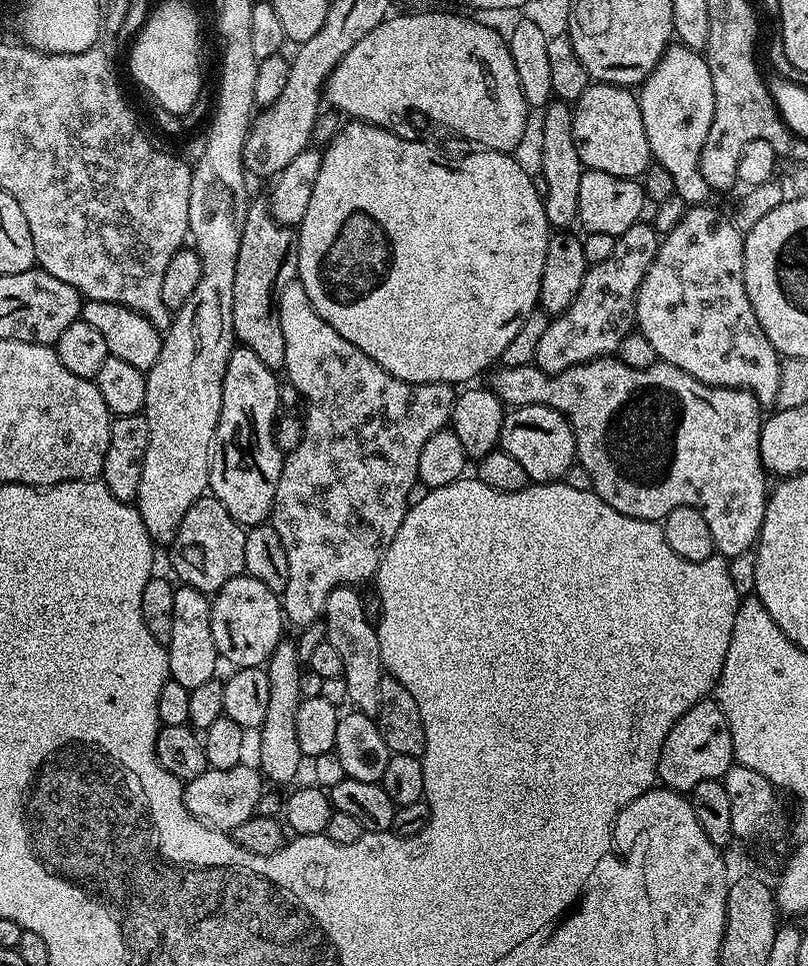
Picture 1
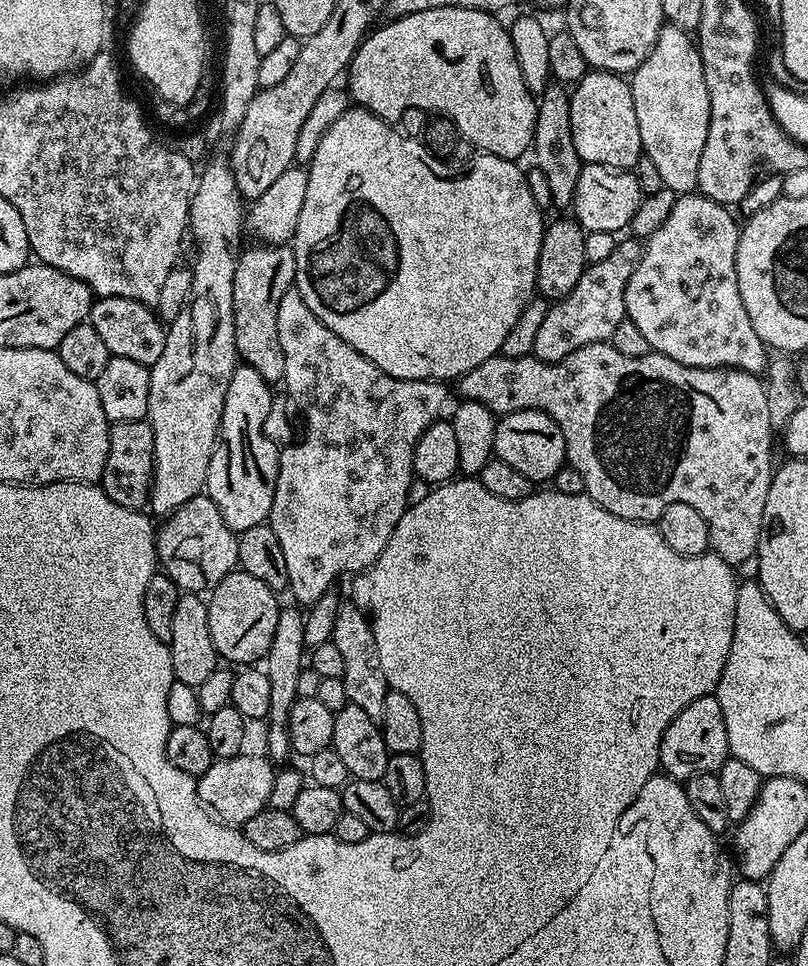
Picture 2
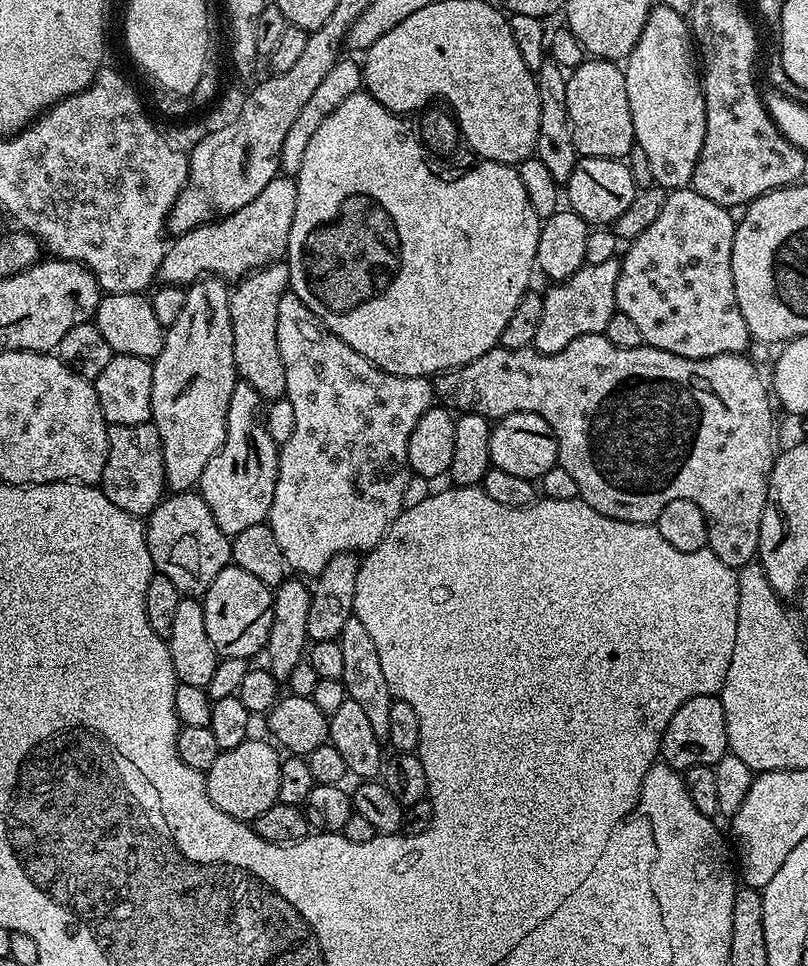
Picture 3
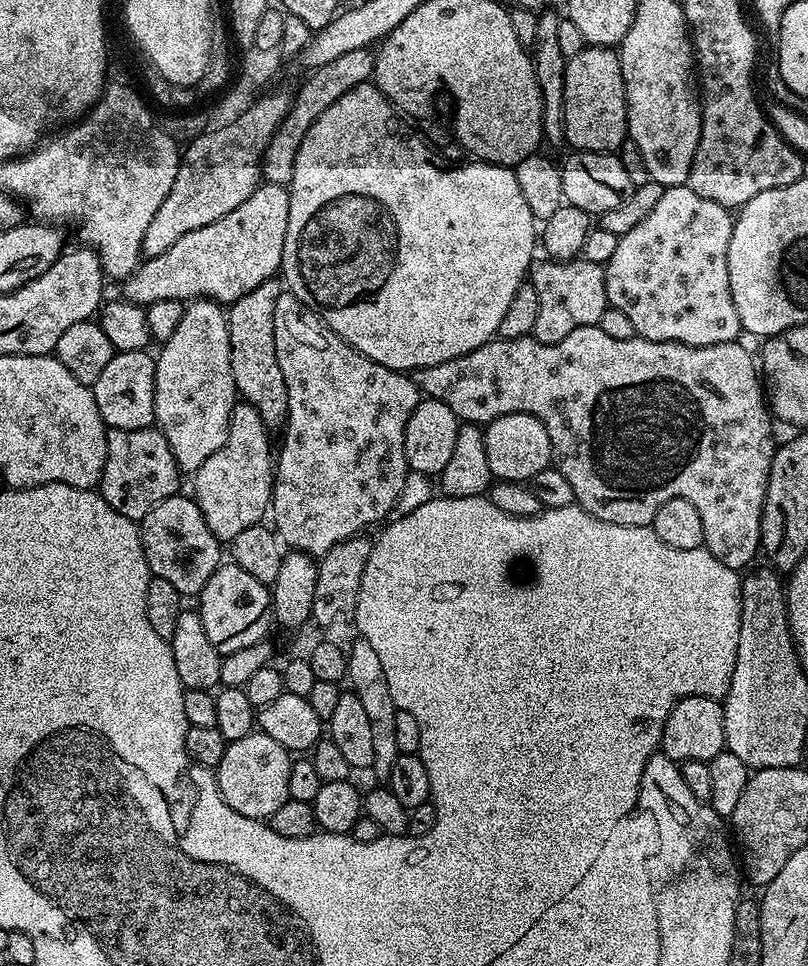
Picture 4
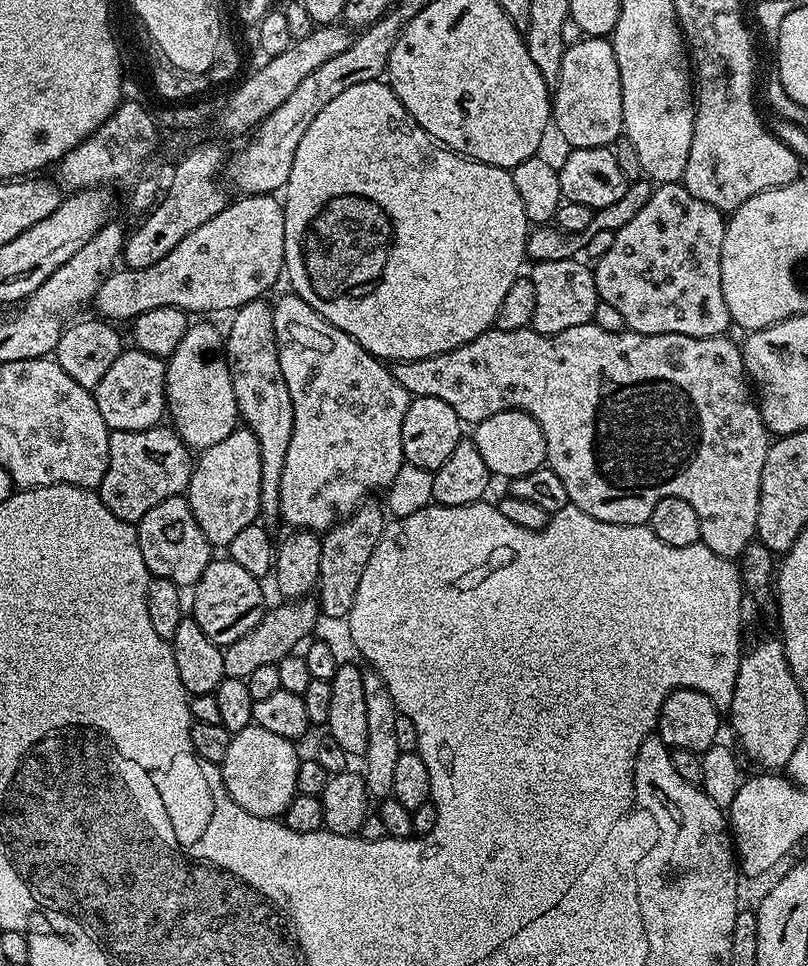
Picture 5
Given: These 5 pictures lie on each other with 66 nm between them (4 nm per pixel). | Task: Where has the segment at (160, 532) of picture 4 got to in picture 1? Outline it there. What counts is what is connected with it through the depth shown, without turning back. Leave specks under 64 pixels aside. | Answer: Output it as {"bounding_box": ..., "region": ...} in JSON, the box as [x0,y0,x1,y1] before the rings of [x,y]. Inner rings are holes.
{"bounding_box":[170,494,246,594],"region":[[[205,494],[194,502],[194,506],[190,506],[190,510],[186,510],[186,518],[182,518],[182,526],[178,526],[170,551],[172,568],[177,576],[175,579],[180,579],[181,585],[196,588],[205,594],[215,594],[235,576],[245,575],[246,528],[230,518],[226,506],[222,506],[216,496]]]}

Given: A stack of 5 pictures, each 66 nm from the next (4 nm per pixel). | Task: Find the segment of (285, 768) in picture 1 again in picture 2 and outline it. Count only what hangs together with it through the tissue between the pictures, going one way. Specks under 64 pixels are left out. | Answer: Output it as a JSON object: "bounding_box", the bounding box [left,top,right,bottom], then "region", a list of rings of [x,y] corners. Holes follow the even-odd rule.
{"bounding_box":[264,605,306,764],"region":[[[289,605],[280,609],[274,639],[264,659],[264,669],[270,681],[270,710],[266,717],[269,726],[266,754],[276,764],[285,763],[287,761],[285,759],[292,754],[289,746],[288,720],[294,702],[299,699],[298,677],[306,664],[305,615],[299,607]]]}

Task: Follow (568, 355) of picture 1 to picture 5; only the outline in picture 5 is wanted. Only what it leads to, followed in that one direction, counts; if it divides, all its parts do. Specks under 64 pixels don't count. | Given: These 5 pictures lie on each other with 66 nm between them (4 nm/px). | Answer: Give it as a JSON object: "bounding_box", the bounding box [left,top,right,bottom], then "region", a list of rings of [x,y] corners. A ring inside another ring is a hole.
{"bounding_box":[530,258,602,336],"region":[[[573,258],[536,262],[531,267],[535,291],[534,318],[530,325],[533,330],[543,336],[553,336],[570,330],[570,326],[593,323],[594,310],[602,301],[596,292],[596,273],[589,265],[587,268],[580,258]]]}

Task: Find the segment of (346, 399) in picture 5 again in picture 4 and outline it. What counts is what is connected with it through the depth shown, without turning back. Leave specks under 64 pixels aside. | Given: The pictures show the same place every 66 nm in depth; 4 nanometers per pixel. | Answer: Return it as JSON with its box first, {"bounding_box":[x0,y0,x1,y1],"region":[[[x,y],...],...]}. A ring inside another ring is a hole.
{"bounding_box":[270,290,422,558],"region":[[[287,290],[281,291],[278,302],[274,306],[274,350],[278,354],[278,367],[282,369],[282,378],[286,378],[288,418],[286,427],[283,429],[283,432],[285,431],[284,445],[281,448],[279,445],[278,455],[274,460],[270,520],[281,541],[289,549],[319,558],[324,556],[334,545],[353,536],[367,533],[366,530],[371,524],[379,525],[389,519],[388,511],[391,513],[395,509],[396,499],[402,493],[403,483],[410,471],[406,462],[404,435],[406,434],[406,422],[410,422],[410,414],[414,414],[414,410],[420,405],[422,393],[416,387],[416,381],[411,375],[390,370],[386,366],[366,358],[358,350],[354,350],[354,346],[350,346],[341,336],[334,334],[334,330],[330,330],[330,326],[326,326],[326,322],[313,308],[306,307],[295,294]]]}

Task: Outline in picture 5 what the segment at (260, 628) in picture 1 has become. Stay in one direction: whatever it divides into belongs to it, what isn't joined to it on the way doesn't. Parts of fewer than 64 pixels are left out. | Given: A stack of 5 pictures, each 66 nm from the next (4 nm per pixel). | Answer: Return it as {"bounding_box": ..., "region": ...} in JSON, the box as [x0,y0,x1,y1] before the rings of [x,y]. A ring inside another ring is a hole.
{"bounding_box":[190,558,266,646],"region":[[[213,558],[202,570],[202,578],[191,589],[192,604],[190,600],[191,619],[202,626],[202,634],[210,638],[210,642],[227,646],[238,642],[250,630],[258,626],[266,611],[264,592],[260,589],[261,581],[255,576],[246,574],[238,562],[227,558]]]}

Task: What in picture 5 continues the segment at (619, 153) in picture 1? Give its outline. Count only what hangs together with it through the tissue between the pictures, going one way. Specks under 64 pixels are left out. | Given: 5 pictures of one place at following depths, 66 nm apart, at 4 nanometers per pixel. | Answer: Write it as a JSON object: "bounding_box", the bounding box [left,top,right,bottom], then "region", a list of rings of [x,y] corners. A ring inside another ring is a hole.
{"bounding_box":[550,36,624,149],"region":[[[584,36],[578,42],[567,45],[562,54],[562,70],[558,70],[558,82],[554,85],[554,91],[550,96],[552,102],[552,118],[551,123],[554,128],[560,131],[562,139],[568,143],[569,149],[574,148],[607,148],[621,139],[624,130],[624,119],[622,118],[622,78],[618,74],[618,58],[614,58],[614,46],[611,39],[602,36]]]}

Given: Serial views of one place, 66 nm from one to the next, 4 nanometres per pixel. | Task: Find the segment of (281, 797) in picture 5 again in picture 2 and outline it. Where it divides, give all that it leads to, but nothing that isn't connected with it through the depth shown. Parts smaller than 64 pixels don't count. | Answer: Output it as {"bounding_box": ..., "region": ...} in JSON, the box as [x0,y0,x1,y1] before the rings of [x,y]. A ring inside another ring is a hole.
{"bounding_box":[196,755,274,826],"region":[[[242,755],[225,760],[213,759],[210,770],[199,776],[196,793],[200,803],[211,810],[223,823],[242,826],[254,814],[268,807],[270,786],[274,786],[274,764],[267,755],[246,757]]]}

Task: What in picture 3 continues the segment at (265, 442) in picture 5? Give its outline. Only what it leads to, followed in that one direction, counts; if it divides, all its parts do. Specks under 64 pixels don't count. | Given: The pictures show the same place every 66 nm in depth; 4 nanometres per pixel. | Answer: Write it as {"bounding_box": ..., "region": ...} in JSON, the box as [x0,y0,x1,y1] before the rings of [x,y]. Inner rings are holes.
{"bounding_box":[228,262,289,402],"region":[[[277,262],[248,273],[231,289],[228,298],[234,330],[236,375],[243,383],[254,386],[264,402],[279,396],[281,399],[286,393],[286,370],[278,350],[278,302],[282,302],[289,288],[287,263]]]}

